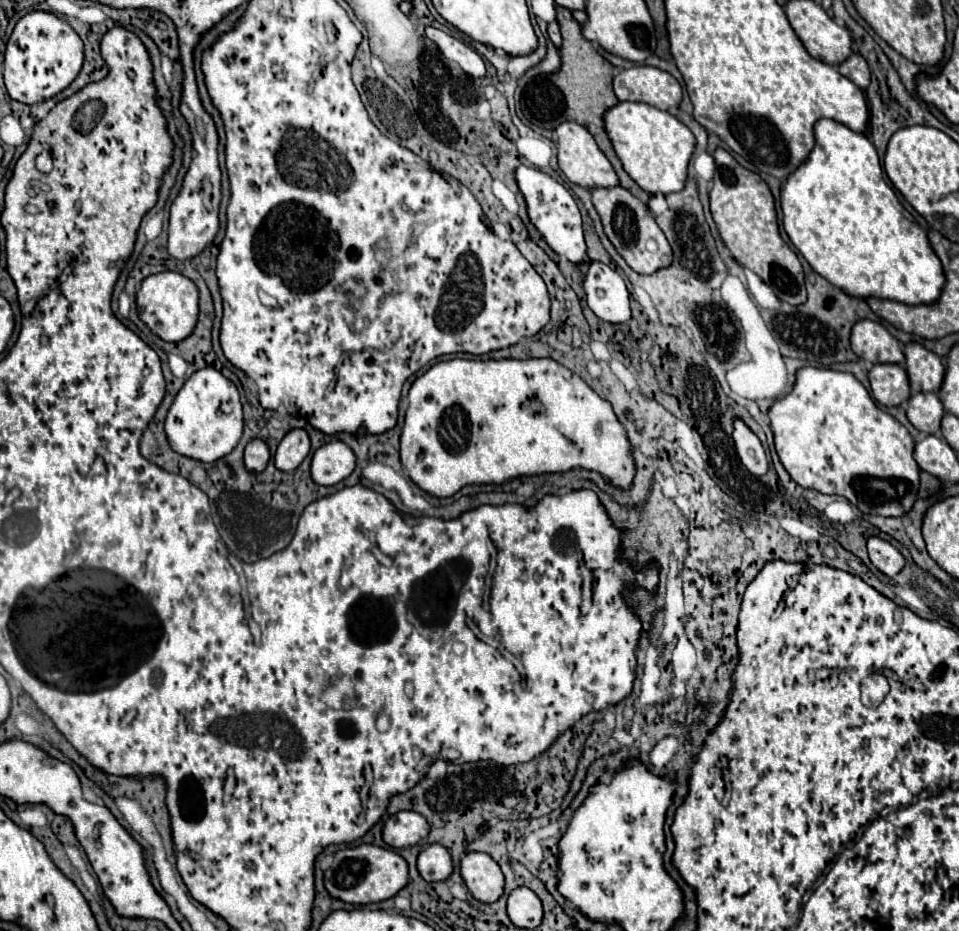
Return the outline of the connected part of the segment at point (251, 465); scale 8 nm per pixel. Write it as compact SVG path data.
M251 440L245 448L245 466L249 472L263 472L269 464L269 446L263 440Z

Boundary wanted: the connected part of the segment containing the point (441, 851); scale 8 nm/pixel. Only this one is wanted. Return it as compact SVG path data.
M431 844L417 858L417 868L427 882L445 882L453 874L453 860L447 848Z

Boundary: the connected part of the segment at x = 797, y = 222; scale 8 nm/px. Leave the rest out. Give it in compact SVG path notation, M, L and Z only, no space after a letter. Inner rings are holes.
M827 118L815 124L815 138L817 144L807 162L781 188L783 226L795 248L815 272L827 276L847 296L899 300L901 304L931 304L943 292L943 266L927 240L927 232L903 208L893 188L883 182L883 168L875 146L863 134Z

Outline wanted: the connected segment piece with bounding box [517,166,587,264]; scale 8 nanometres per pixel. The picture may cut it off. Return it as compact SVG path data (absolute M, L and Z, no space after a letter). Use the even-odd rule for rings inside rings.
M527 166L517 168L517 184L525 196L529 218L535 224L535 228L541 232L545 242L557 254L569 258L575 264L587 260L585 238L583 238L583 228L581 228L581 214L579 214L579 208L575 204L573 196L569 194L569 190L563 184L559 184L557 180L553 180L549 174L541 172L537 168L527 168Z

